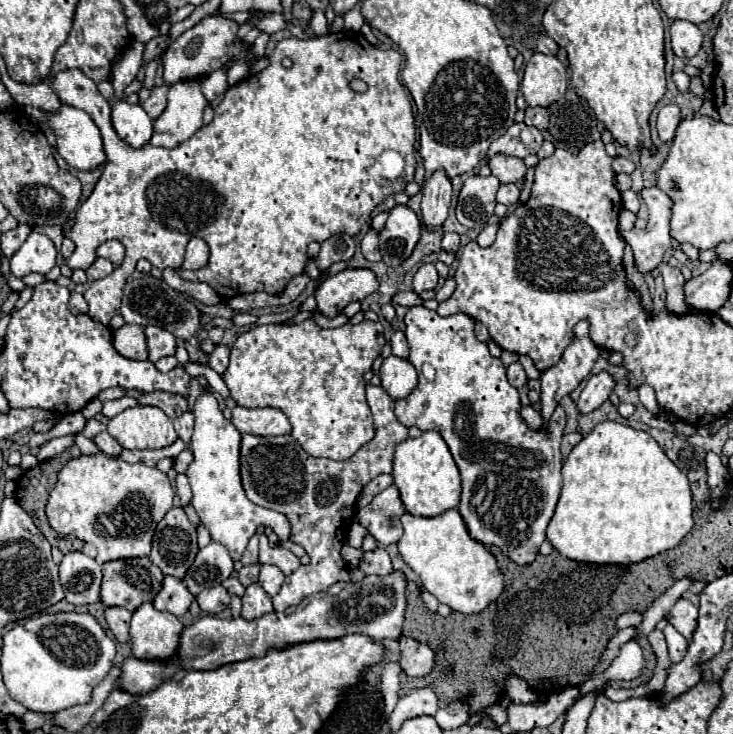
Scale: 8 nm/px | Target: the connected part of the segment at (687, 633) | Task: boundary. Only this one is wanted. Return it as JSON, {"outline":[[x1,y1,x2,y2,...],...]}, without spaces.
{"outline":[[679,598,675,602,675,606,669,612,667,622,679,632,683,634,687,640,691,640,691,634,697,626,697,606,685,598]]}

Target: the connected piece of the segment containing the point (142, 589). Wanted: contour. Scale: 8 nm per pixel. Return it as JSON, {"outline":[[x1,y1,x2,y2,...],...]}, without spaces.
{"outline":[[147,556,143,558,123,558,123,560,111,560,103,564,103,584,101,584,101,602,105,606,119,606,127,608,129,612,135,612,139,604,153,602,157,592,163,586,163,572]]}

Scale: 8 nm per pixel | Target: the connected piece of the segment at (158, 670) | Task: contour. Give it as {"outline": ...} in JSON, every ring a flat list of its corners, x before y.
{"outline":[[393,570,387,576,365,576,361,582,339,582,325,592,307,596,299,606,285,612,269,612,257,620,245,618,213,618,205,616,187,626,181,634,179,652,169,662,147,662,127,658,121,664,119,686,131,694,147,694,163,680,173,678,179,668,185,670,213,670,229,662,259,658,269,648,309,642,317,638,339,638,345,634,367,634,373,640,399,638,407,608,407,576,403,570]]}

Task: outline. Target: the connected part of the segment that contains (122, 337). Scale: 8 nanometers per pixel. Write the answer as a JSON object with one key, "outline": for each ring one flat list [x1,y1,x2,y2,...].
{"outline":[[125,324,119,330,113,330,113,346,125,358,147,360,147,344,145,344,143,326]]}

